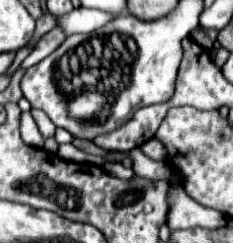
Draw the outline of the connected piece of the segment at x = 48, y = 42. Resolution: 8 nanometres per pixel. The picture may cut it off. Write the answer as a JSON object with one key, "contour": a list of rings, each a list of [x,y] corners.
{"contour":[[[54,27],[52,31],[48,31],[38,43],[36,43],[36,49],[20,63],[20,67],[18,69],[28,69],[28,67],[32,67],[34,63],[38,63],[38,61],[42,61],[44,57],[48,57],[54,49],[58,49],[60,45],[62,45],[62,41],[66,41],[66,33],[62,31],[62,29],[58,29],[58,27]]]}

